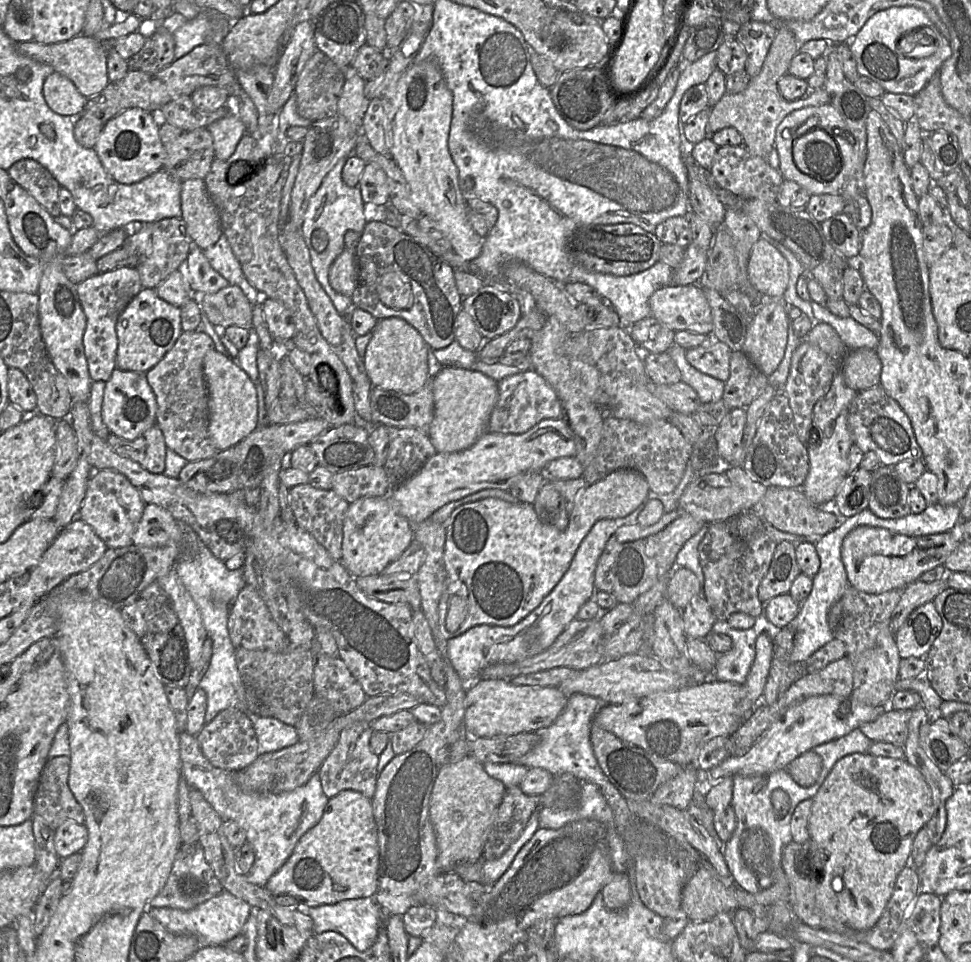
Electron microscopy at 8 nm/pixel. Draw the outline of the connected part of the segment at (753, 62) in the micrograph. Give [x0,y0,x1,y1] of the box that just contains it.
[735,20,777,78]

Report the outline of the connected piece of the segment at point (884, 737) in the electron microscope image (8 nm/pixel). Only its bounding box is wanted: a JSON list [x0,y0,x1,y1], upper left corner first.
[860,708,911,748]

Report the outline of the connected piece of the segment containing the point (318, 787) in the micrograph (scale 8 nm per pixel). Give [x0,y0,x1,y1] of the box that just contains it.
[179,732,330,887]

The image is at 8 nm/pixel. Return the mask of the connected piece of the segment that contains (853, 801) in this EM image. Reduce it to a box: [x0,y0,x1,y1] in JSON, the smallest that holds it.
[808,753,932,931]

